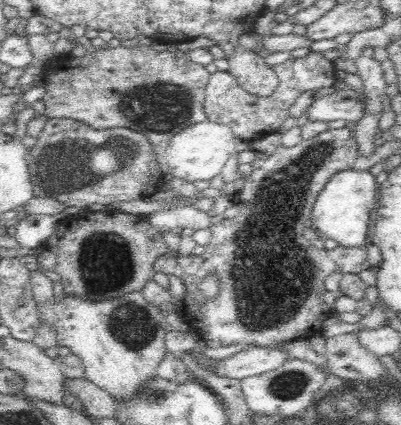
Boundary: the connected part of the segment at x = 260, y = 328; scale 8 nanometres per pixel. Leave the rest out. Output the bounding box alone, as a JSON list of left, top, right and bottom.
[155,126,371,348]

